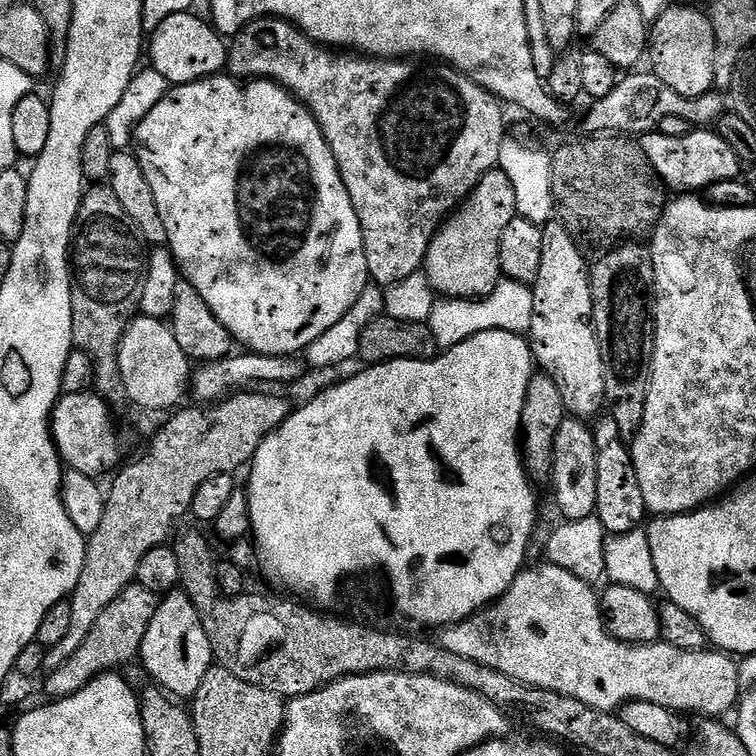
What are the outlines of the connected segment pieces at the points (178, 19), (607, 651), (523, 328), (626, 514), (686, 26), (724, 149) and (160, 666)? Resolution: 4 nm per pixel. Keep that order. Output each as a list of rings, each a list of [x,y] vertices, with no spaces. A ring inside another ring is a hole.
[[[186,11],[172,14],[153,29],[148,40],[151,67],[162,74],[169,85],[189,84],[205,76],[219,75],[228,62],[225,39],[205,19]]]
[[[541,562],[537,568],[525,567],[500,599],[462,622],[439,629],[438,636],[438,643],[450,654],[490,666],[490,670],[498,670],[523,684],[554,690],[566,694],[566,698],[578,698],[578,702],[586,702],[586,706],[603,712],[615,713],[623,704],[637,700],[654,702],[677,714],[693,712],[696,718],[720,718],[723,712],[731,713],[737,707],[742,695],[740,665],[729,653],[719,650],[691,652],[663,642],[624,644],[606,630],[597,589],[585,580],[574,578],[574,574],[562,570],[562,566],[547,562]]]
[[[504,278],[490,295],[481,296],[478,300],[437,299],[426,323],[433,332],[437,349],[447,350],[474,338],[474,334],[482,334],[490,330],[527,334],[532,326],[533,314],[534,298],[531,287],[520,284],[517,280]]]
[[[611,414],[601,415],[595,421],[592,433],[598,454],[598,502],[595,515],[608,536],[632,532],[645,523],[649,510],[646,498],[642,498],[642,486],[638,486],[638,474],[634,474],[629,445],[625,437],[621,436],[618,422],[614,422]]]
[[[676,4],[668,8],[650,24],[647,59],[652,59],[650,71],[670,90],[682,94],[682,98],[698,98],[716,88],[714,82],[714,26],[707,11],[699,12],[688,4]]]
[[[690,130],[682,138],[669,138],[661,132],[645,132],[639,137],[640,149],[650,160],[650,166],[660,175],[665,189],[676,194],[700,194],[712,183],[735,180],[741,175],[742,163],[728,142],[714,130]]]
[[[173,590],[157,603],[154,618],[150,618],[150,626],[146,626],[146,638],[142,638],[139,663],[144,663],[146,671],[152,675],[151,683],[159,686],[173,698],[190,698],[202,686],[202,678],[214,666],[210,638],[206,638],[206,630],[202,630],[202,618],[198,618],[198,610],[194,610],[194,602],[182,590]]]

